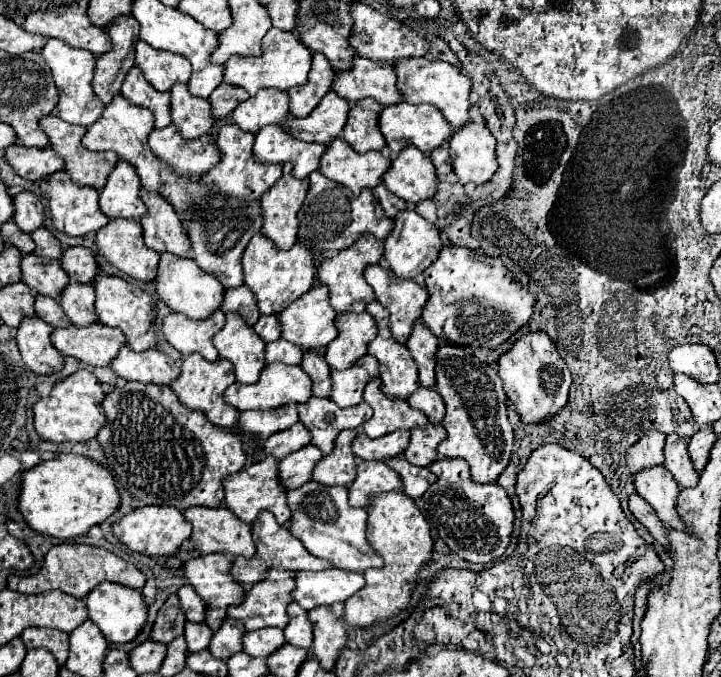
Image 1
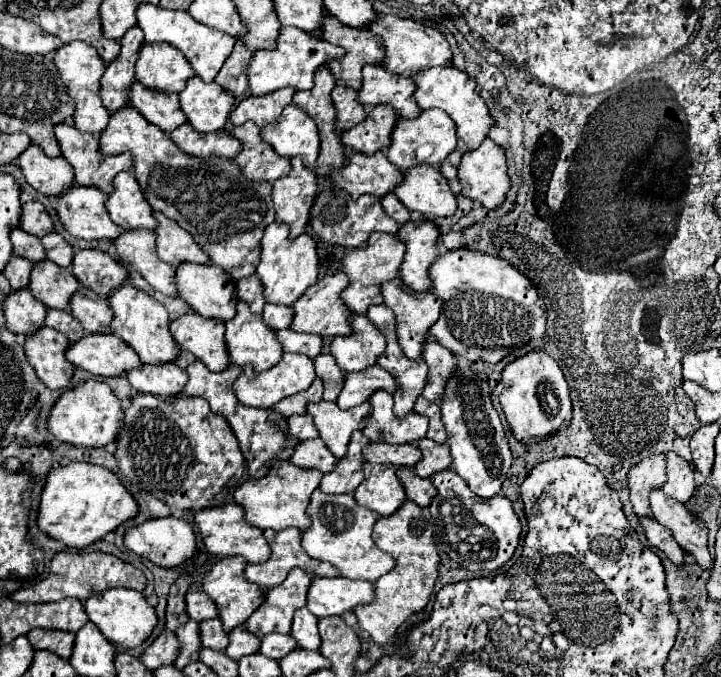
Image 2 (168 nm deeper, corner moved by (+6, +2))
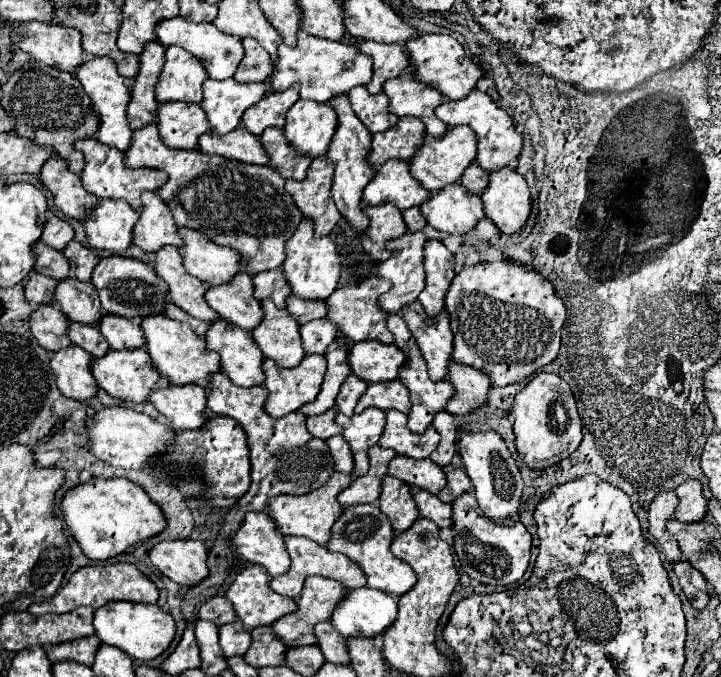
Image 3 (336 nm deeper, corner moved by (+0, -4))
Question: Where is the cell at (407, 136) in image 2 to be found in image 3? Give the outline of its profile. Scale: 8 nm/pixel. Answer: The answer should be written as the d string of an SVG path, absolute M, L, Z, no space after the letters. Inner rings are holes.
M455 125L455 127L447 127L443 137L427 135L423 145L409 159L409 169L411 169L411 175L419 183L423 183L421 187L435 193L441 187L455 183L459 175L463 175L467 165L473 163L473 159L475 159L475 133L467 125Z

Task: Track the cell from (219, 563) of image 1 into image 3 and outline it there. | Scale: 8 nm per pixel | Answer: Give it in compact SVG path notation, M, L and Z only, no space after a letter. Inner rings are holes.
M249 565L249 567L241 569L237 573L235 581L229 585L229 589L225 593L225 599L233 605L237 617L241 619L243 631L253 631L255 627L271 625L275 619L287 615L289 611L295 611L295 601L289 599L289 597L283 597L283 595L279 595L275 591L271 591L269 581L271 581L271 577L267 575L267 571L263 571L263 567Z

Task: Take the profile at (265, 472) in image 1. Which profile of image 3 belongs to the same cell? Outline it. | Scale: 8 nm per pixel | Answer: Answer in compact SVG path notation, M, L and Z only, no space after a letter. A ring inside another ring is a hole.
M333 473L329 477L329 481L305 495L277 495L273 499L269 499L267 503L267 513L273 519L277 531L281 535L299 535L299 537L307 537L319 545L325 545L329 539L329 531L331 531L331 523L335 523L335 519L341 515L343 507L337 503L337 495L339 491L343 491L349 483L353 481L353 475L343 475L343 473Z

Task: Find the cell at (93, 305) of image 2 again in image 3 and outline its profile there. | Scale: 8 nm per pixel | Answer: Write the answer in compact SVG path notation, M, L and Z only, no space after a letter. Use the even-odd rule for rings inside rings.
M107 313L99 319L99 323L95 323L95 327L99 327L101 335L107 339L111 349L119 351L119 349L143 347L143 331L139 323L133 319Z

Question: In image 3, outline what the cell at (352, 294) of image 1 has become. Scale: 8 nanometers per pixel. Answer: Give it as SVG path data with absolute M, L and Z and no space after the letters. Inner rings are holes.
M405 233L403 237L389 241L387 249L391 251L391 257L387 261L379 261L375 265L375 275L379 279L391 281L391 289L379 297L379 307L387 313L399 313L399 309L411 301L417 299L419 291L423 291L423 243L427 237L419 233Z

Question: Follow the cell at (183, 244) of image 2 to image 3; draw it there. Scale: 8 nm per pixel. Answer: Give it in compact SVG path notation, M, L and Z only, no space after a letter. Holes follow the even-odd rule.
M179 227L179 235L183 239L183 247L179 249L183 267L193 277L209 285L219 285L239 273L239 255L235 255L233 249L219 247L187 227Z

